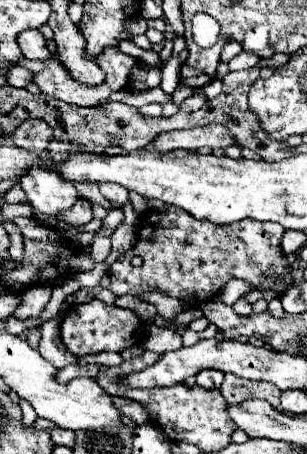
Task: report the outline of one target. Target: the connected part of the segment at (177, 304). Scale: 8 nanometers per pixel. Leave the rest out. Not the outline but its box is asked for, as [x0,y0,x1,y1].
[145,293,183,323]

